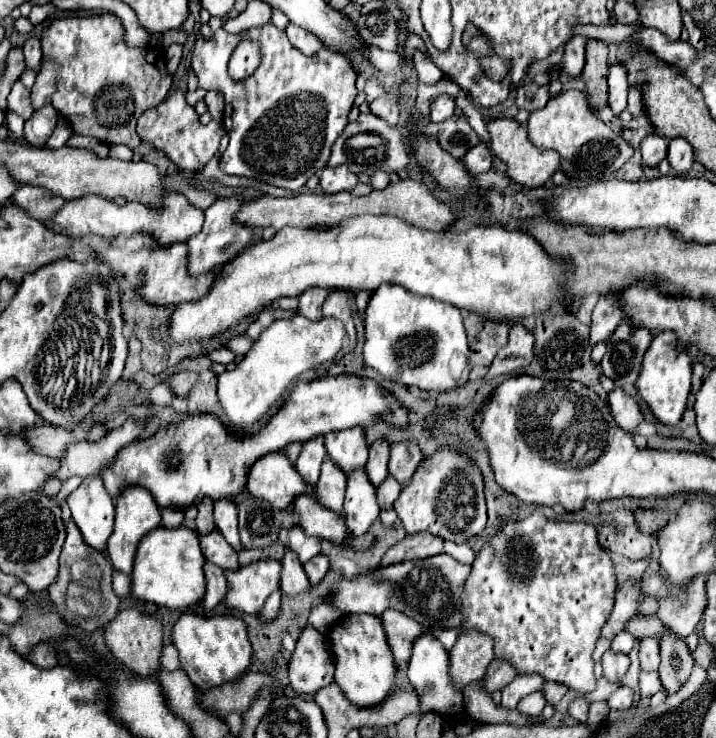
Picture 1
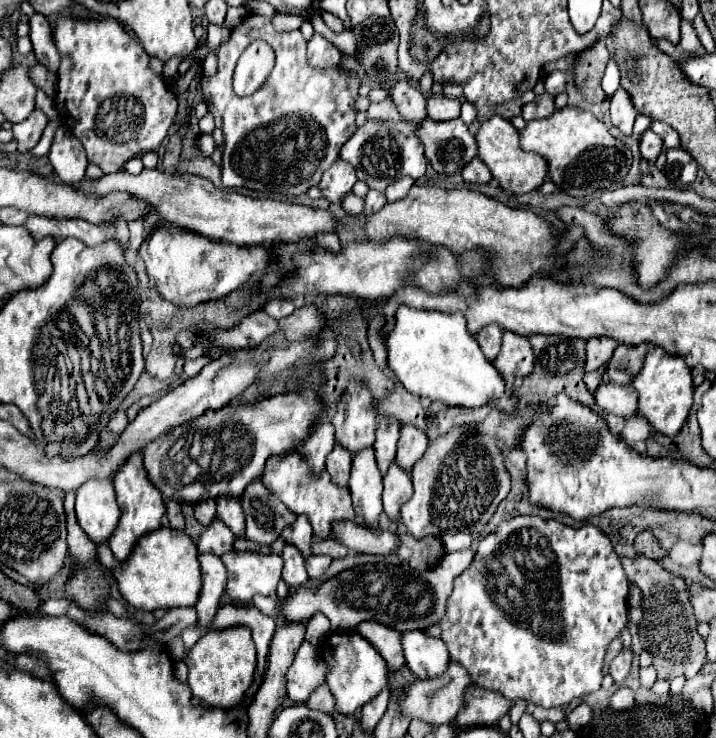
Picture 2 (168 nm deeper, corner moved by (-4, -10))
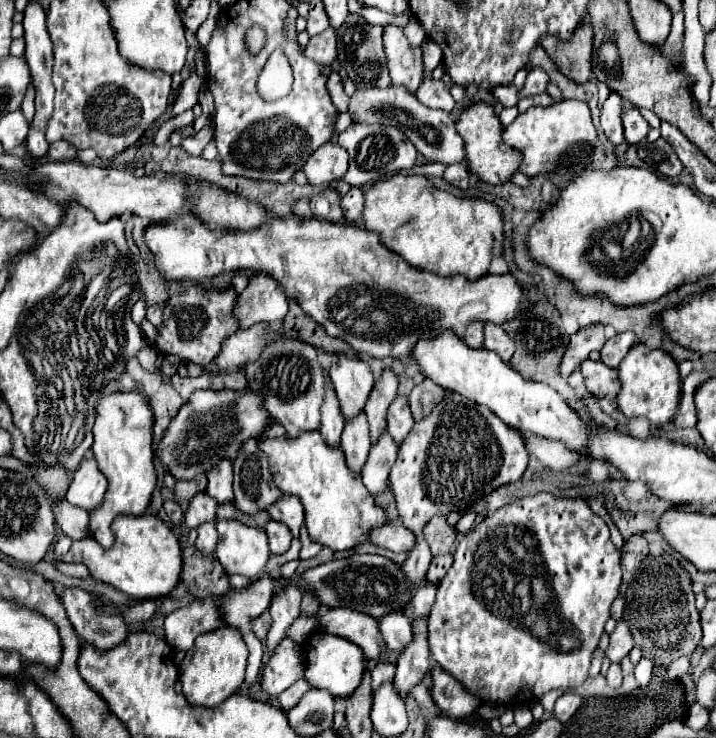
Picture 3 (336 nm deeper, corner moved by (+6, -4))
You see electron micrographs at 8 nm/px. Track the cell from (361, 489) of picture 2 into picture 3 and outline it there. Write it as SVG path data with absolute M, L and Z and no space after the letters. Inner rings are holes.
M360 414L358 418L352 418L350 422L346 422L340 446L346 454L348 468L356 474L362 474L364 464L368 460L368 452L372 448L370 430L368 430L368 422L366 422L364 414Z

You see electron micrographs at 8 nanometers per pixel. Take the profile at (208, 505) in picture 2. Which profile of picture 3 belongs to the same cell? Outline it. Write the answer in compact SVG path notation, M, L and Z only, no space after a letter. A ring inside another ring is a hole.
M206 476L188 480L188 482L184 482L184 480L176 482L174 494L176 494L176 500L178 500L178 502L190 502L190 500L192 500L196 494L200 494L202 490L206 490Z

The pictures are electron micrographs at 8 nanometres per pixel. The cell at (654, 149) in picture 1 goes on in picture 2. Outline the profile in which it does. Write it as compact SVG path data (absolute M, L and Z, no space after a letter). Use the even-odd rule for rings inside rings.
M648 128L648 130L642 134L642 138L640 138L640 154L642 154L642 158L646 158L646 160L656 160L662 150L664 150L664 148L662 148L660 136L656 136L656 134Z

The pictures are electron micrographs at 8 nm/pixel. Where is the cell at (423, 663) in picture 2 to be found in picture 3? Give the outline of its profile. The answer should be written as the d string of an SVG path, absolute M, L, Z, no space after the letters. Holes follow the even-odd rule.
M390 614L390 618L380 618L378 624L388 650L402 652L414 638L412 622L404 614Z

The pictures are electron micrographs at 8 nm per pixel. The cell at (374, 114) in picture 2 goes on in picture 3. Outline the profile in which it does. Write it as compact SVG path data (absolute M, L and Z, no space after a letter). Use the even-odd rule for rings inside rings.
M388 86L384 90L380 88L370 88L370 90L356 90L354 96L350 98L350 110L348 114L352 116L354 122L366 122L366 124L386 124L402 130L408 140L418 148L418 152L430 160L430 162L440 162L440 164L454 164L462 162L466 158L464 152L464 142L456 132L456 122L452 114L444 110L432 110L428 106L422 106L416 96L406 94L400 86Z

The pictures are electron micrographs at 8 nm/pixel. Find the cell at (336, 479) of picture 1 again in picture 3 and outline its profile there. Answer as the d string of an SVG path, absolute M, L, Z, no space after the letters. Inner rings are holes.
M326 376L326 398L322 404L322 426L320 434L328 446L338 446L344 430L344 418L338 414L338 400L334 400L334 390L330 390L330 380Z

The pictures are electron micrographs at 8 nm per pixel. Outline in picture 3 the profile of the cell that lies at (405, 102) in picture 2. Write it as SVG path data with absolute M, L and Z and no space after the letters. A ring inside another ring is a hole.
M396 24L384 26L384 50L394 86L404 86L410 94L416 94L422 82L422 50L410 48L404 32Z

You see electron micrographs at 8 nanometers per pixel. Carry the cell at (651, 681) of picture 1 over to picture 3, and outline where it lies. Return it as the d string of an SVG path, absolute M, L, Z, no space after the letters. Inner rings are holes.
M640 658L640 662L638 662L636 668L634 668L634 676L636 676L636 680L638 680L640 686L646 686L646 684L650 682L652 668L654 668L654 664L650 664L648 658Z

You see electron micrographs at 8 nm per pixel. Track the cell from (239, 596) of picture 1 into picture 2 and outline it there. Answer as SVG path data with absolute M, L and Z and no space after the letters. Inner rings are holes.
M232 550L222 556L228 568L228 596L238 604L250 604L254 594L276 594L282 574L280 554L258 554L252 550Z

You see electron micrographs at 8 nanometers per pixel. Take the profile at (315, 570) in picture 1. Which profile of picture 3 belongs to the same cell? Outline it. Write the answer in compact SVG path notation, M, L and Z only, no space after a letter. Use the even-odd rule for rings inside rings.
M302 526L302 530L300 530L300 542L302 542L302 550L300 550L300 558L302 558L302 560L314 558L314 556L322 550L322 546L320 546L318 542L312 542L312 540L308 538L304 526Z

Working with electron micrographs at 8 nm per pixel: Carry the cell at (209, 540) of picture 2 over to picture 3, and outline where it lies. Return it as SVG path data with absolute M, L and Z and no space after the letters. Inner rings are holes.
M204 492L198 494L190 504L188 504L188 512L184 516L184 524L188 530L196 530L198 526L206 524L206 522L216 522L216 502L214 498L206 496Z

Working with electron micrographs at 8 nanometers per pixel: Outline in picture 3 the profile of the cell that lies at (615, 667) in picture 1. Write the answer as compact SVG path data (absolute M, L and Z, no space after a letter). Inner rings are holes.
M618 620L616 624L616 630L610 634L610 644L608 644L608 650L606 650L606 658L614 664L614 662L620 662L624 656L628 656L628 652L632 650L634 642L630 638L630 630L626 626L624 620Z

